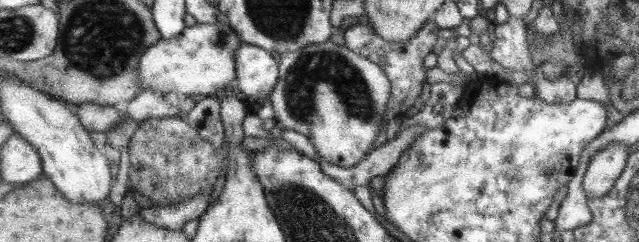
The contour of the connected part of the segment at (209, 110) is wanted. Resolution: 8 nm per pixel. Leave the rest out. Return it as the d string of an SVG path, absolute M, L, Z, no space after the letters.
M206 96L197 98L194 107L183 117L184 121L217 151L220 151L220 145L225 139L219 111L220 104L217 96Z

